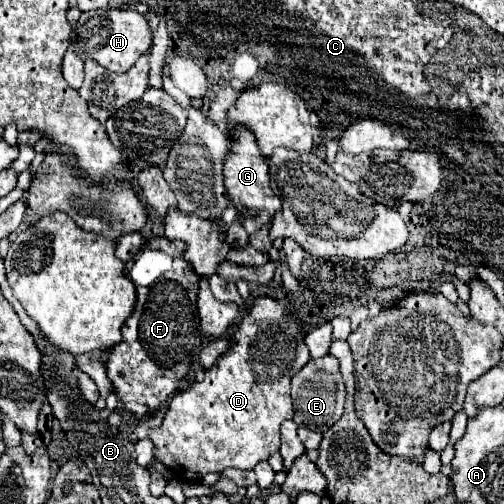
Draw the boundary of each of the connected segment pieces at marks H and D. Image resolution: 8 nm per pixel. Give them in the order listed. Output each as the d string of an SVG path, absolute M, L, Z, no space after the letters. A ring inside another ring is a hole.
M108 8L108 10L90 10L80 16L80 20L74 26L76 40L72 42L74 52L78 52L82 58L92 58L104 68L112 72L126 72L130 66L148 52L152 46L152 30L148 26L148 20L142 14L136 14L134 10L118 10L118 8Z
M270 296L254 298L230 338L230 348L206 370L202 382L178 392L168 402L162 426L148 432L148 438L154 442L154 460L182 480L198 480L208 472L220 474L226 468L252 470L260 460L268 460L270 454L280 450L280 424L292 418L290 380L308 360L310 352L304 344L304 330L294 322L286 306Z

